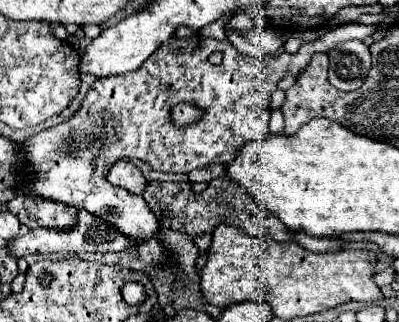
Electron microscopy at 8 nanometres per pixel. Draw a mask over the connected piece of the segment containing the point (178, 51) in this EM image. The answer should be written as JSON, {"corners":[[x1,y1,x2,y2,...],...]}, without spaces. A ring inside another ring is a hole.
{"corners":[[350,22,326,30,314,42,302,44,296,54,282,52,280,56,268,58,240,54,226,40,204,38,202,48,200,36,172,36,138,70,98,78,72,118,38,132,20,144,28,176,20,186,16,186,16,194,32,194,36,198,50,198,66,206,84,208,90,214,112,222,120,232,136,240,144,262,160,266,168,254,156,240,158,220,142,198,124,188,112,186,106,180,114,162,122,158,136,158,158,172,184,174,210,164,230,164,244,142,268,136,270,94,286,72,298,76,304,66,308,66,312,54,330,52,332,46,340,42,354,38,364,40,370,34,374,34,374,26],[212,52,224,54,220,64,208,62],[182,102,198,106,202,110,202,118,178,128,170,116,172,108]]}

